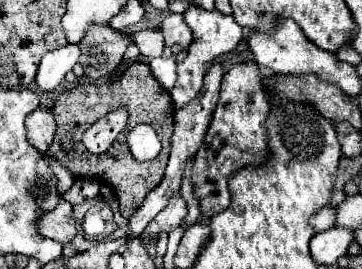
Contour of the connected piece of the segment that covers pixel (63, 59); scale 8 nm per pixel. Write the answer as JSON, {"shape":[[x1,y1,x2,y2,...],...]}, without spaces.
{"shape":[[65,45,61,49,55,49,47,55,43,55,39,63,39,71,35,77,35,87,39,91,53,91,67,75,67,71,73,69,79,57,77,45]]}

